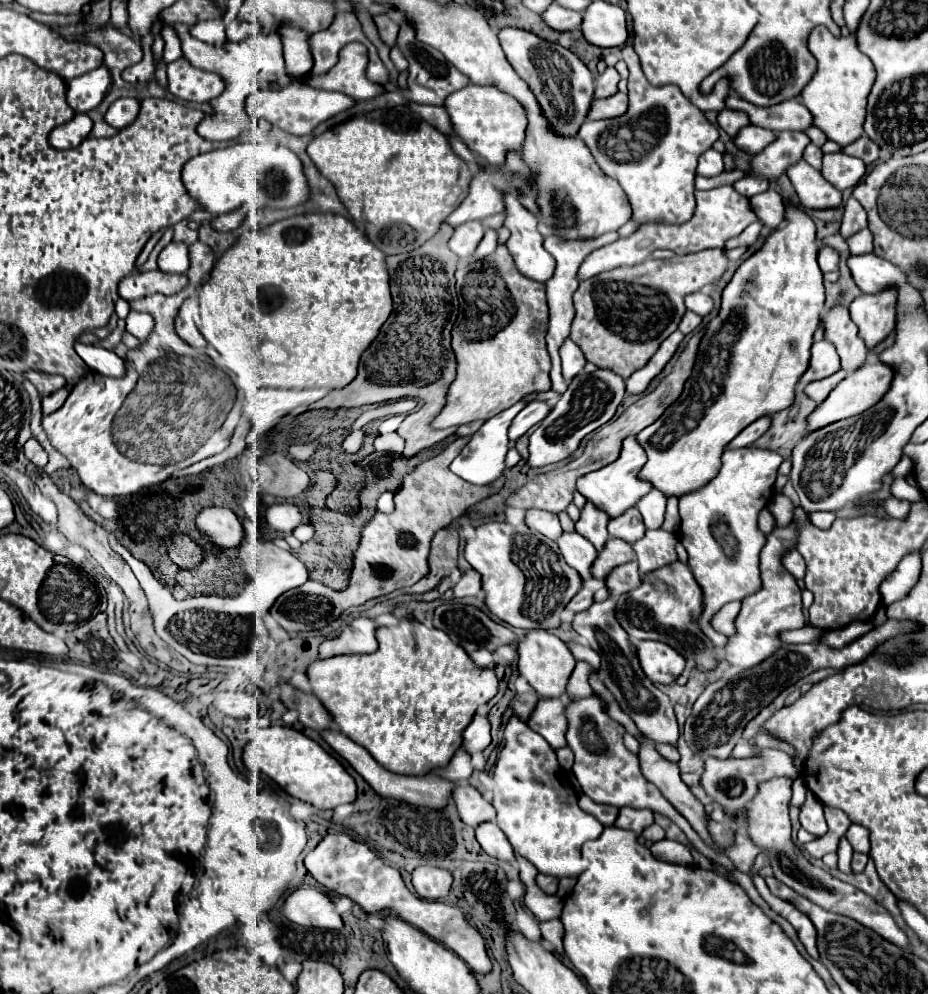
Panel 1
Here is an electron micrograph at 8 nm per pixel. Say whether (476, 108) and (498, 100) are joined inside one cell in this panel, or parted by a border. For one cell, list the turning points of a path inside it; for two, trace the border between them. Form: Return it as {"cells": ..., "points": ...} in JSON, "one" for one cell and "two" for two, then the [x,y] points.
{"cells":"one","points":[[487,108]]}

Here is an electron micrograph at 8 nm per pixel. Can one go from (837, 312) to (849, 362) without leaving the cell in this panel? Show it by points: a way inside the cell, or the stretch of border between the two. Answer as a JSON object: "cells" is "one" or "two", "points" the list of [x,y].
{"cells":"one","points":[[841,337]]}

